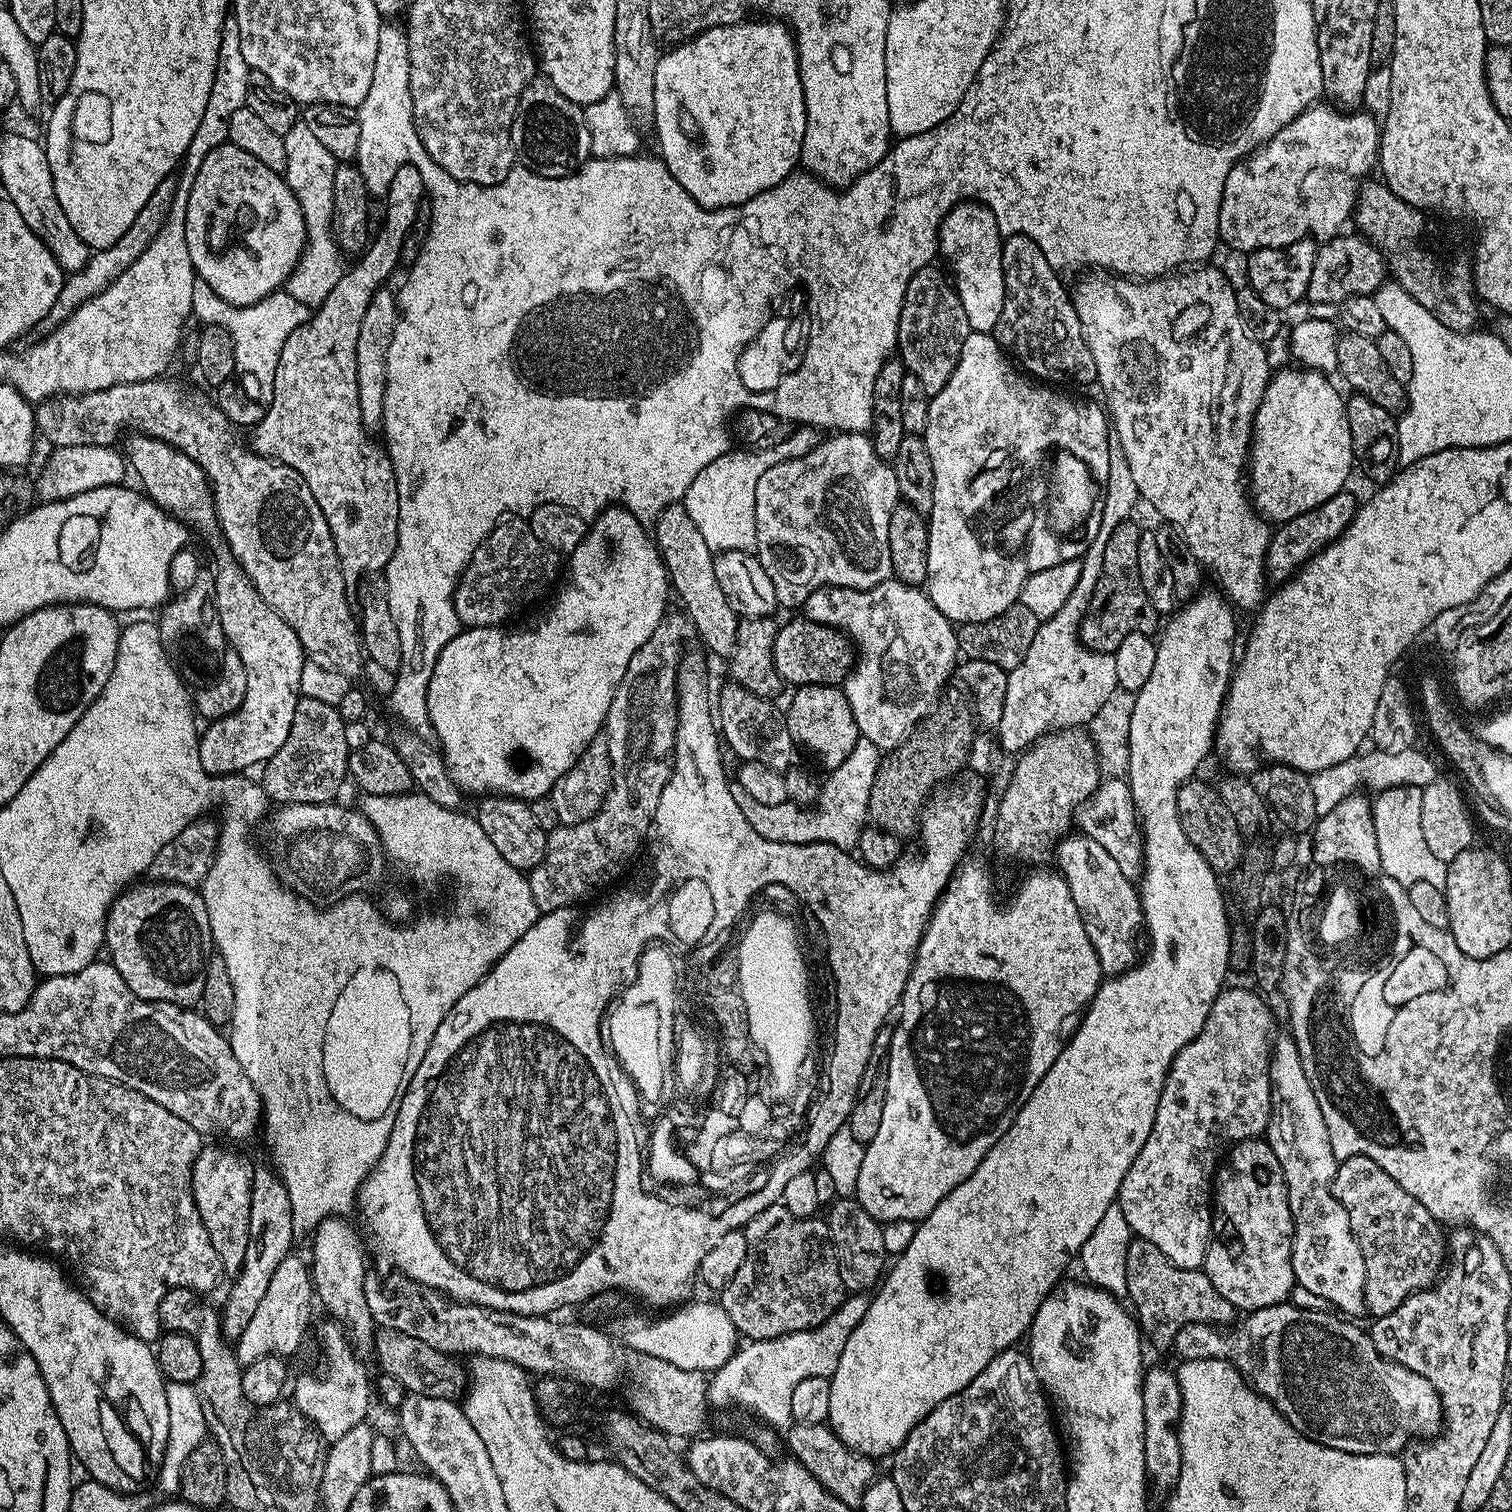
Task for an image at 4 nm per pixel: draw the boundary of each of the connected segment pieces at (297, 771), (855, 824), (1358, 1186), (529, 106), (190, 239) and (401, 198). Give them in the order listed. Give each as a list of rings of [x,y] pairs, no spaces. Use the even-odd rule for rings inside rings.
[[[301,696],[294,710],[294,722],[282,750],[263,765],[262,787],[269,801],[285,804],[331,804],[340,792],[340,783],[348,776],[348,732],[346,721],[335,704]]]
[[[859,739],[854,746],[854,750],[842,762],[842,766],[831,769],[827,773],[828,777],[823,777],[820,785],[820,799],[814,806],[801,806],[795,802],[787,802],[778,806],[766,806],[765,803],[758,802],[753,795],[747,794],[737,782],[730,783],[730,794],[734,794],[734,802],[738,802],[738,810],[746,814],[746,822],[762,834],[762,838],[770,838],[770,842],[790,842],[791,844],[833,844],[845,850],[852,850],[859,845],[860,836],[863,834],[868,819],[868,803],[870,802],[870,790],[874,786],[874,778],[878,774],[878,766],[882,759],[881,749],[874,746],[874,742],[866,739]]]
[[[1351,1156],[1337,1163],[1332,1179],[1332,1193],[1350,1218],[1350,1226],[1358,1238],[1358,1246],[1366,1262],[1364,1306],[1369,1317],[1390,1314],[1398,1310],[1398,1306],[1402,1306],[1402,1302],[1406,1302],[1412,1293],[1435,1285],[1438,1273],[1445,1267],[1446,1232],[1440,1221],[1432,1217],[1430,1210],[1426,1210],[1426,1206],[1414,1198],[1414,1194],[1406,1194],[1406,1190],[1402,1190],[1402,1186],[1398,1186],[1398,1182],[1394,1182],[1394,1178],[1390,1178],[1382,1166],[1378,1166],[1378,1162],[1365,1156]]]
[[[548,79],[529,80],[516,107],[516,117],[512,123],[512,148],[523,167],[546,178],[568,176],[592,156],[584,108],[570,102],[570,98],[559,92]]]
[[[227,142],[214,150],[210,150],[210,154],[206,154],[206,158],[194,178],[192,189],[190,190],[190,198],[188,199],[188,209],[186,210],[186,246],[190,246],[190,262],[194,266],[197,277],[203,284],[210,286],[210,290],[214,290],[222,299],[241,308],[242,306],[250,306],[254,302],[266,298],[270,293],[283,289],[288,276],[295,270],[295,266],[303,254],[306,238],[307,230],[304,225],[303,212],[299,208],[298,198],[291,192],[290,186],[281,173],[262,166],[262,162],[258,162],[258,158],[254,158],[246,150],[242,150],[238,146]]]
[[[404,164],[391,173],[389,180],[392,181],[388,184],[388,209],[384,212],[384,225],[381,226],[380,233],[377,236],[375,233],[374,239],[357,259],[361,260],[352,269],[349,267],[345,271],[334,290],[309,315],[306,323],[298,326],[298,330],[294,330],[294,334],[286,338],[286,346],[282,346],[282,354],[278,358],[278,370],[274,370],[274,382],[270,389],[272,404],[270,400],[264,416],[250,432],[252,451],[259,456],[268,457],[269,460],[279,460],[302,474],[322,514],[331,523],[336,552],[344,552],[344,556],[364,556],[368,548],[384,548],[384,544],[388,544],[388,532],[384,532],[384,516],[388,516],[388,520],[398,520],[400,509],[396,500],[398,490],[392,462],[379,443],[376,445],[368,441],[369,433],[360,417],[356,373],[358,330],[362,326],[366,306],[370,306],[370,298],[374,298],[374,294],[385,287],[392,271],[398,268],[402,242],[410,226],[414,226],[418,206],[426,200],[422,174],[413,164]]]

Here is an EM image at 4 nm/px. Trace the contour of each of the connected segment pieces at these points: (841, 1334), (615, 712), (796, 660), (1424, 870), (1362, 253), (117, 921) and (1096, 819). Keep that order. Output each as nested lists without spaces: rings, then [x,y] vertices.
[[[852,1294],[845,1299],[839,1310],[830,1314],[826,1322],[822,1322],[818,1327],[801,1332],[791,1332],[778,1338],[769,1340],[753,1340],[737,1347],[736,1353],[721,1366],[711,1373],[708,1386],[708,1401],[711,1405],[724,1408],[727,1404],[737,1404],[740,1408],[745,1408],[748,1412],[753,1412],[767,1427],[779,1429],[780,1420],[784,1426],[791,1425],[791,1399],[794,1390],[798,1387],[798,1382],[803,1382],[806,1378],[818,1378],[819,1376],[831,1377],[838,1366],[838,1358],[842,1358],[842,1350],[846,1350],[846,1342],[850,1339],[850,1334],[868,1309],[869,1297],[864,1294]]]
[[[665,615],[662,623],[654,630],[654,634],[650,634],[650,638],[640,647],[634,654],[634,658],[630,658],[630,666],[626,666],[626,674],[622,674],[622,682],[618,686],[618,690],[614,694],[614,702],[610,702],[610,710],[608,711],[608,723],[606,725],[606,735],[608,737],[608,753],[612,762],[612,783],[610,791],[604,798],[604,803],[600,806],[600,811],[596,815],[591,816],[586,822],[578,822],[577,824],[560,824],[559,827],[548,833],[548,845],[546,846],[546,854],[542,858],[542,862],[538,862],[538,866],[534,866],[531,872],[527,873],[530,882],[530,890],[534,890],[534,902],[538,902],[541,913],[553,912],[559,908],[571,908],[580,906],[585,903],[584,900],[591,892],[596,892],[599,888],[607,886],[611,880],[616,880],[624,872],[624,867],[631,862],[636,856],[636,851],[641,851],[642,845],[645,843],[646,837],[649,835],[652,827],[652,819],[658,810],[658,800],[662,796],[662,790],[666,786],[666,782],[672,773],[672,751],[676,745],[676,685],[677,673],[682,663],[682,653],[685,651],[684,639],[690,634],[690,621],[687,615],[672,616]]]
[[[807,618],[781,623],[774,638],[774,666],[785,685],[805,684],[843,685],[852,671],[858,652],[851,640],[839,628],[831,628]]]
[[[1398,786],[1381,789],[1380,792],[1373,799],[1372,817],[1383,875],[1394,878],[1405,886],[1414,882],[1431,882],[1434,886],[1443,888],[1448,873],[1447,863],[1434,858],[1430,846],[1426,846],[1426,838],[1422,838],[1424,789],[1418,786]]]
[[[1337,234],[1317,247],[1314,270],[1310,273],[1307,299],[1316,304],[1339,306],[1351,296],[1370,296],[1386,282],[1386,261],[1383,252],[1359,234]]]
[[[159,882],[140,883],[125,888],[124,891],[120,893],[118,899],[112,903],[112,909],[108,912],[106,926],[104,927],[104,948],[106,949],[106,956],[108,952],[107,959],[118,970],[118,974],[122,974],[122,982],[126,982],[128,989],[138,998],[155,1000],[157,1004],[176,1004],[179,1008],[192,1008],[193,1006],[199,1005],[200,999],[202,998],[202,986],[206,986],[208,958],[213,955],[214,952],[210,914],[208,913],[204,896],[201,895],[196,888],[187,888],[181,884],[162,884]]]
[[[1101,779],[1092,795],[1077,807],[1074,824],[1081,833],[1093,836],[1098,846],[1103,846],[1110,853],[1110,858],[1118,862],[1118,867],[1128,880],[1135,881],[1141,875],[1144,866],[1144,841],[1127,779]]]

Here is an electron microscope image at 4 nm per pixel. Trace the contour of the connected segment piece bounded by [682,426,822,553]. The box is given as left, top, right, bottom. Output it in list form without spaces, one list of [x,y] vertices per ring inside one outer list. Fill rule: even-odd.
[[[800,426],[793,431],[792,436],[770,449],[755,449],[750,452],[730,450],[722,458],[714,458],[706,470],[690,482],[690,490],[686,490],[682,501],[684,508],[690,514],[694,526],[702,533],[706,546],[713,553],[726,550],[742,550],[752,552],[756,546],[756,527],[754,526],[754,490],[758,490],[758,478],[770,470],[778,462],[793,460],[805,456],[814,450],[822,439],[819,428]]]

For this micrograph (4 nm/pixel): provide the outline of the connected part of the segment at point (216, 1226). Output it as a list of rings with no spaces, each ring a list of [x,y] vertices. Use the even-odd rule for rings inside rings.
[[[201,1147],[192,1167],[192,1197],[206,1226],[206,1234],[210,1234],[210,1242],[216,1244],[224,1276],[228,1278],[237,1276],[242,1266],[241,1259],[246,1258],[249,1187],[250,1164],[242,1157],[232,1156],[228,1148]]]

